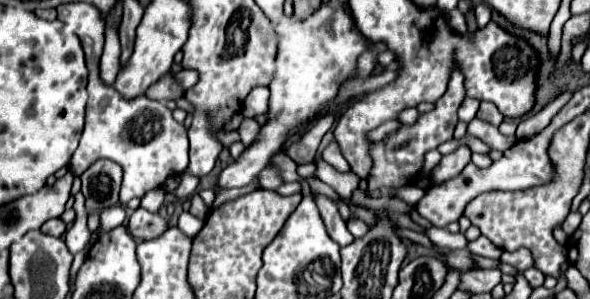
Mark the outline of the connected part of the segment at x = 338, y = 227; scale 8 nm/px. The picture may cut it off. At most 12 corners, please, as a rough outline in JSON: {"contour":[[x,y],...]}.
{"contour":[[319,192],[313,200],[321,212],[327,234],[347,246],[355,238],[347,230],[337,204]]}

